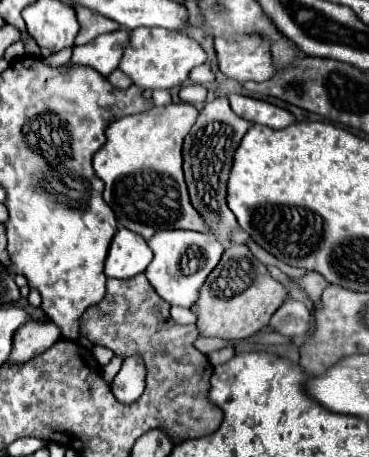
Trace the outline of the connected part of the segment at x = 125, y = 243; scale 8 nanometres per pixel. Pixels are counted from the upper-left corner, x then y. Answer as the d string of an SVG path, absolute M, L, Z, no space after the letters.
M119 228L105 260L105 274L109 278L133 278L149 266L151 258L151 248L139 234Z

